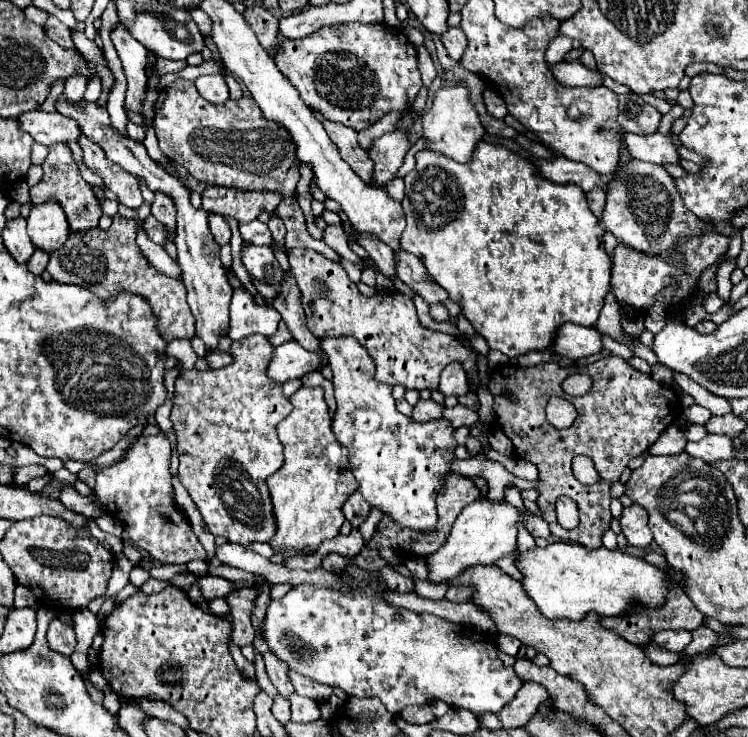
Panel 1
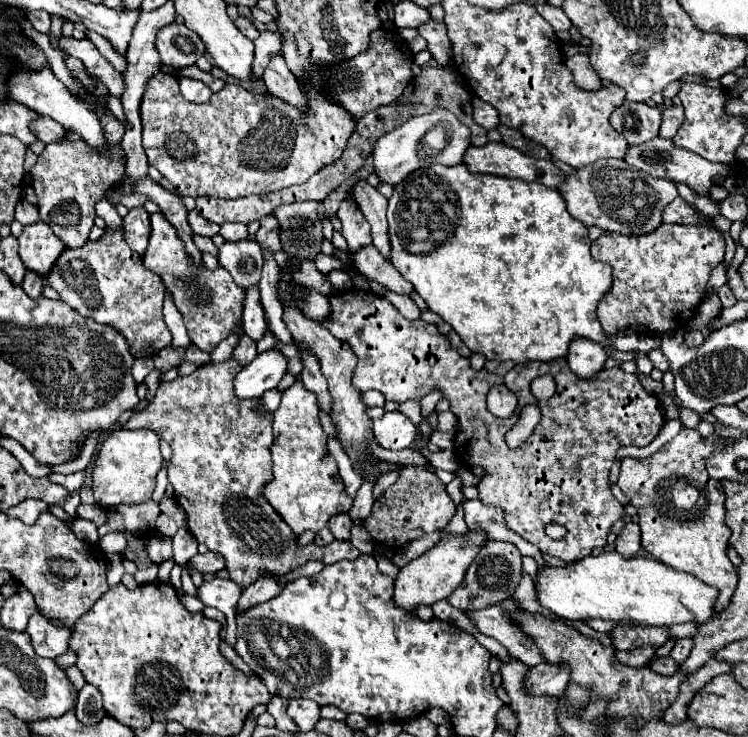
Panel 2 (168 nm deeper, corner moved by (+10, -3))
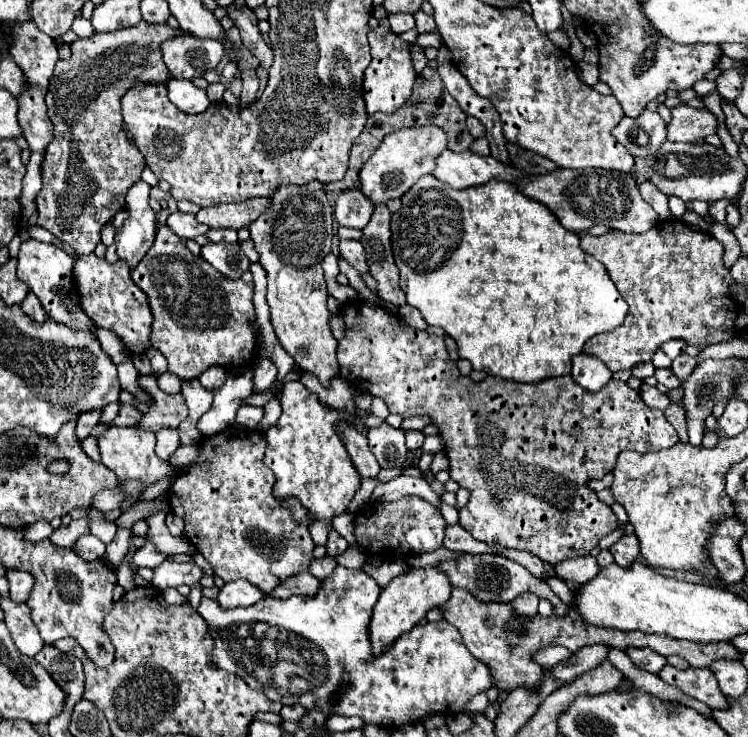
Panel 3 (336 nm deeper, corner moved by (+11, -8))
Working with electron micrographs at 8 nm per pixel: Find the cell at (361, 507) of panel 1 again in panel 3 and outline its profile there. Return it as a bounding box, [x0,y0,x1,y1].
[325,530,349,556]

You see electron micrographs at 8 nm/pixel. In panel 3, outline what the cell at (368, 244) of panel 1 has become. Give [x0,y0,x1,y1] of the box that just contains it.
[335,188,373,228]

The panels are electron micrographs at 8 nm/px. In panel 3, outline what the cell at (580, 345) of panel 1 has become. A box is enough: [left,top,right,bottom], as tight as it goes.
[571,354,611,392]

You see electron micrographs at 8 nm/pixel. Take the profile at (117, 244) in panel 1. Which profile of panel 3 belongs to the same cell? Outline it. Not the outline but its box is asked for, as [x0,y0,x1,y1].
[75,254,153,356]

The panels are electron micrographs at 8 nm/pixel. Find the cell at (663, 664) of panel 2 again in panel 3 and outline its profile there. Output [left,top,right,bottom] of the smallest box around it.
[661,666,729,710]

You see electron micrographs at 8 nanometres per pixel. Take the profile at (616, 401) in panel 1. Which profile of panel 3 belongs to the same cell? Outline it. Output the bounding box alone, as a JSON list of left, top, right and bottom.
[339,300,679,566]

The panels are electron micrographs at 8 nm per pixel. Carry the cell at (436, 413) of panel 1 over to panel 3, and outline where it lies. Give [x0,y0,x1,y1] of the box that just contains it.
[367,422,407,468]

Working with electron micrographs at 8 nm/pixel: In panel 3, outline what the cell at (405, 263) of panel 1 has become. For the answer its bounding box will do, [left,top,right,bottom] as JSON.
[339,240,367,272]

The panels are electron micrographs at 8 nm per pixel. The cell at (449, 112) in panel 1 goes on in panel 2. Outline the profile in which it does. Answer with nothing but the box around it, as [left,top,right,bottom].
[374,109,470,185]

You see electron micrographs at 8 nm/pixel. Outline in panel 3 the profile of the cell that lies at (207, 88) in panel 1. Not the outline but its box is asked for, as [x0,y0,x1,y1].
[167,78,211,114]

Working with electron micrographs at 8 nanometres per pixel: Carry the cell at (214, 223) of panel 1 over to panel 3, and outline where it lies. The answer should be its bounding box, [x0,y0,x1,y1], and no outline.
[167,212,209,238]

